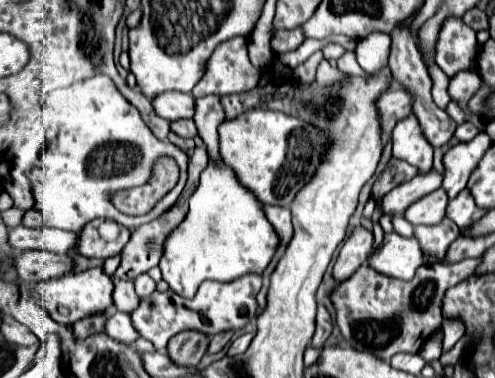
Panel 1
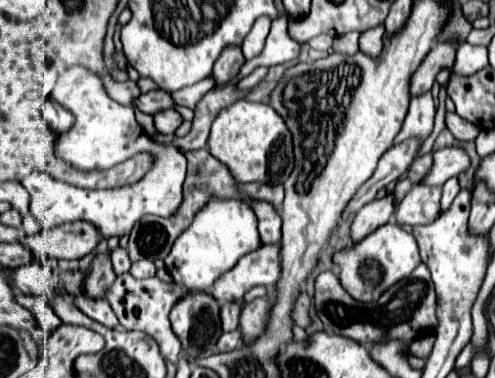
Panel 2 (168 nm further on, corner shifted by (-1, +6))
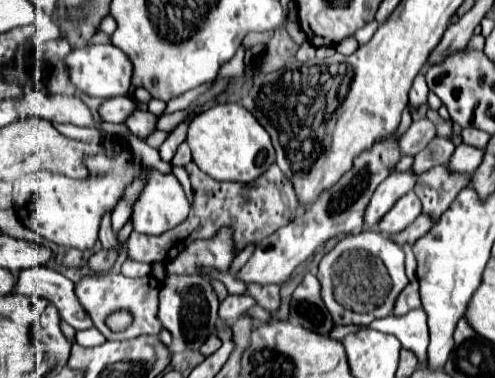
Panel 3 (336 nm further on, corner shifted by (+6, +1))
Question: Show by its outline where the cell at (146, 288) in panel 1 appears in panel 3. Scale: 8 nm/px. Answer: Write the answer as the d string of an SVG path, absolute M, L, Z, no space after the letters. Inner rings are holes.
M127 259L121 265L121 273L125 277L145 277L145 275L149 275L149 271L151 271L151 265L145 265L145 263L139 263L133 259Z

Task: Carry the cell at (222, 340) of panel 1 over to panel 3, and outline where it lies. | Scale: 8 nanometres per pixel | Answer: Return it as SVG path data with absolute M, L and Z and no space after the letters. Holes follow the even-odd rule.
M243 293L243 295L227 295L219 307L219 317L221 321L229 323L229 319L235 319L235 317L241 317L249 307L253 307L257 301L249 295L249 293Z

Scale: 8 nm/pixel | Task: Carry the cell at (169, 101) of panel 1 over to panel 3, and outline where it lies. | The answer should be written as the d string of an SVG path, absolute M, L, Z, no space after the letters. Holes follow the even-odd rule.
M113 97L101 103L99 117L105 123L123 123L129 113L135 111L135 103L129 97Z

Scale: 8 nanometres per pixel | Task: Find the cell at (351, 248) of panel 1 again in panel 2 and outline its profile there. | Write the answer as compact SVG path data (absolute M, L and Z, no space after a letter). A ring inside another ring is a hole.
M388 194L388 196L380 198L380 200L372 200L362 210L358 210L358 214L354 216L352 226L350 226L352 244L358 244L368 234L372 234L376 228L386 224L390 214L392 214L392 210L394 210L392 194Z

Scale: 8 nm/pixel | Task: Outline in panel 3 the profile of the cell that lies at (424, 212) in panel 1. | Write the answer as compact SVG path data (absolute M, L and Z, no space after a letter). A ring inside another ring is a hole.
M409 191L391 207L389 213L383 215L383 219L379 221L379 231L385 235L399 233L407 225L411 225L417 219L417 215L421 215L421 201L417 201L417 195Z

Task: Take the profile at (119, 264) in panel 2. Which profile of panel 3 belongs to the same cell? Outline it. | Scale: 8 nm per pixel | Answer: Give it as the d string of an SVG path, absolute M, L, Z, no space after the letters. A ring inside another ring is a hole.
M105 213L101 219L101 229L99 229L99 241L103 243L103 247L115 247L115 233L111 227L111 213Z

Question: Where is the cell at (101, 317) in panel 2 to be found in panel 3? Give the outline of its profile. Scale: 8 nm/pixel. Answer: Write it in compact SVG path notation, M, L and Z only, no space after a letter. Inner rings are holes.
M29 267L15 273L15 293L23 295L41 295L49 297L49 301L59 309L61 319L69 323L73 329L89 329L93 327L91 319L87 317L85 309L81 309L75 293L75 283L71 283L61 273L49 269L49 267Z

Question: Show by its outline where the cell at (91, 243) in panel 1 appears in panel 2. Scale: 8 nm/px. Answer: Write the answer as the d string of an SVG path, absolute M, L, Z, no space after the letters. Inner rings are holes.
M68 222L48 232L40 232L38 236L24 236L24 246L28 246L40 260L48 258L66 258L78 260L90 254L104 236L90 222Z

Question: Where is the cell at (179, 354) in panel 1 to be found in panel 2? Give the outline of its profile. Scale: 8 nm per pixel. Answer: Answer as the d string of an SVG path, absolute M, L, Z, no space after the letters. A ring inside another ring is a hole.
M192 294L192 296L186 296L184 300L180 300L176 304L176 308L172 308L172 312L170 312L170 322L172 322L174 334L182 342L182 350L192 352L192 354L208 350L210 346L214 346L218 342L218 338L222 334L220 304L216 304L216 300L212 300L212 296L208 296L208 294Z

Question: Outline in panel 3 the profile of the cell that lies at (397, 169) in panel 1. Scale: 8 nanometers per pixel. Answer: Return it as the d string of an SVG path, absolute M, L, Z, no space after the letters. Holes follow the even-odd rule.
M439 165L437 169L419 175L413 191L421 199L423 213L429 215L433 221L439 221L439 217L449 209L457 193L469 185L471 175L455 173L447 165Z

